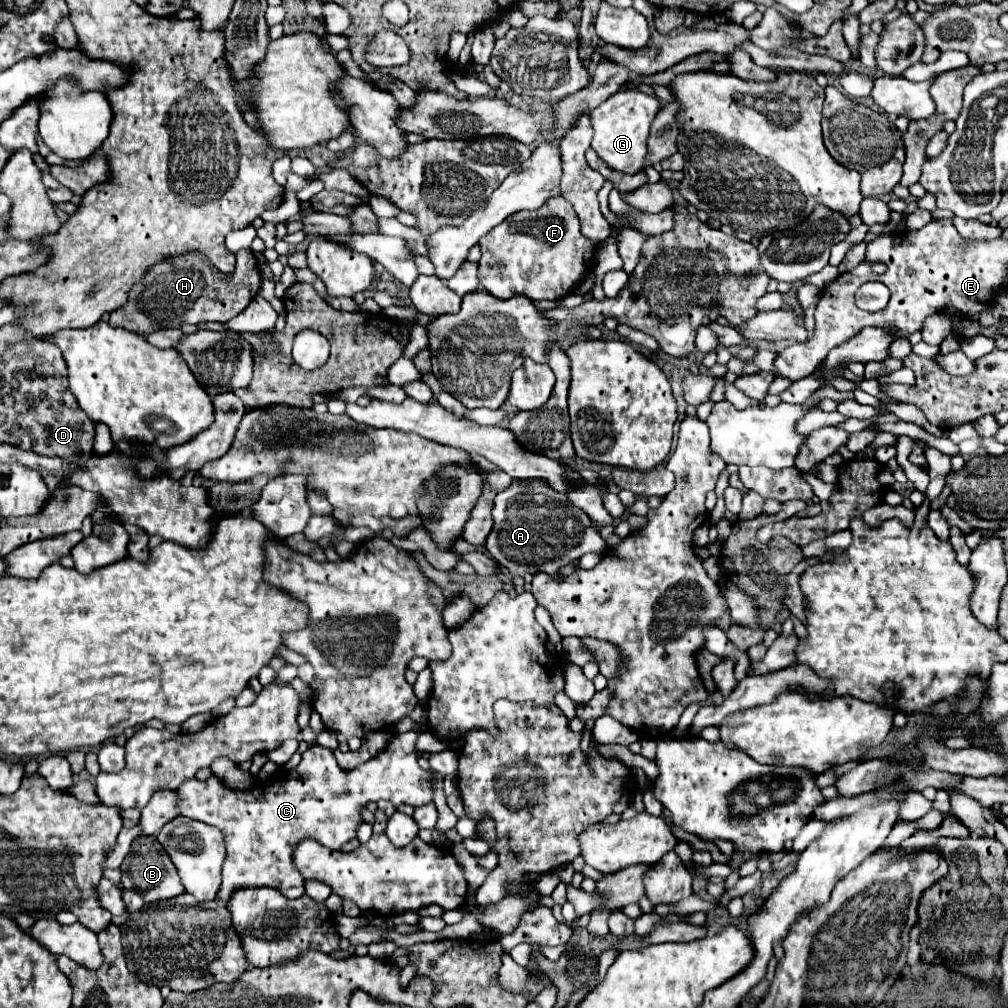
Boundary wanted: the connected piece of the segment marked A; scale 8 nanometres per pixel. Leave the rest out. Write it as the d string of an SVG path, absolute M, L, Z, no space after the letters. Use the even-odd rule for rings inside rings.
M539 478L531 480L513 480L511 486L495 496L495 506L493 506L493 532L487 538L487 552L501 562L501 566L507 568L511 578L523 578L527 574L535 572L547 572L547 574L557 574L561 564L573 564L587 552L601 552L607 548L605 540L599 536L595 528L591 528L591 518L583 512L577 510L569 502L569 498L553 488L547 486L547 482L541 482Z

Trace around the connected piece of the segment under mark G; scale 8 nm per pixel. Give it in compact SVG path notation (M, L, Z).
M619 90L609 100L601 102L591 112L591 126L593 126L593 140L591 148L597 152L601 160L609 164L609 168L625 172L625 174L637 174L643 166L645 154L647 154L647 136L649 126L657 112L661 110L661 102L655 96L647 96L641 90Z

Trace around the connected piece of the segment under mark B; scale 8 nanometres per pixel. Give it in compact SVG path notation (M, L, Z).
M139 834L139 838L133 840L133 846L131 846L129 854L125 856L125 862L121 864L121 886L125 890L137 890L141 894L141 898L145 900L145 904L169 900L169 898L175 898L185 892L181 880L179 880L179 874L177 874L173 862L169 860L167 852L163 850L163 846L157 842L155 836L145 836L145 834Z

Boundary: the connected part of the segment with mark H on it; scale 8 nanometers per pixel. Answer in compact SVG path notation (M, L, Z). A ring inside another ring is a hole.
M245 248L237 252L237 266L229 276L221 274L201 252L193 250L189 254L167 258L165 262L151 266L145 272L145 278L141 278L141 282L133 284L133 290L129 290L125 306L109 314L107 322L141 336L147 336L153 330L179 328L181 324L199 324L205 320L227 322L249 306L259 288L259 262L251 250Z

